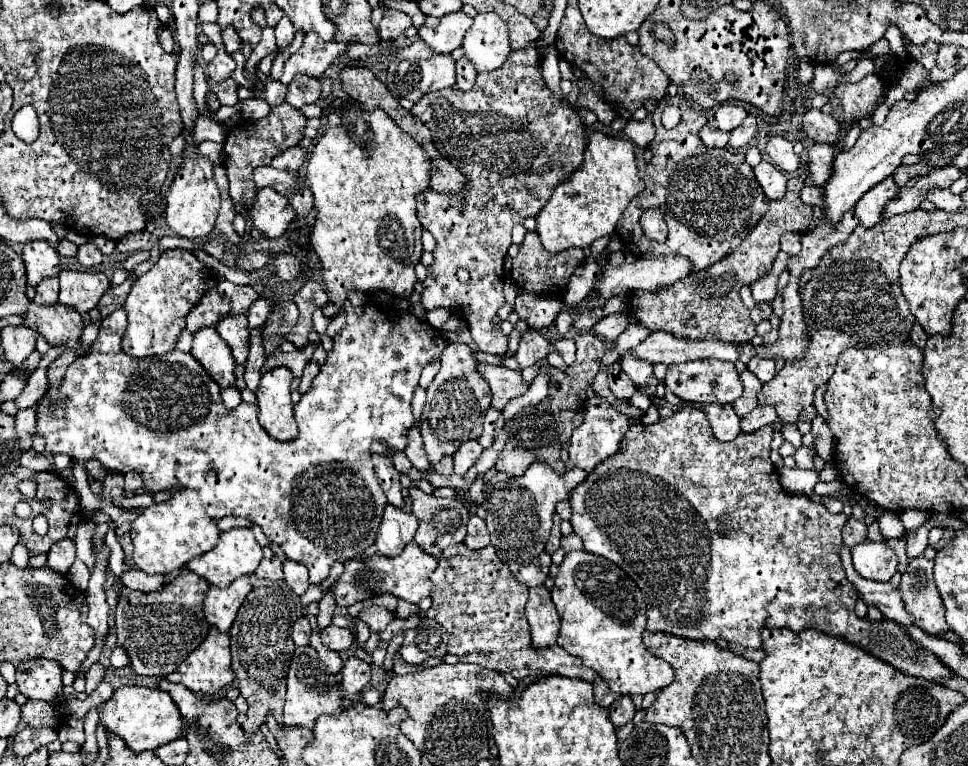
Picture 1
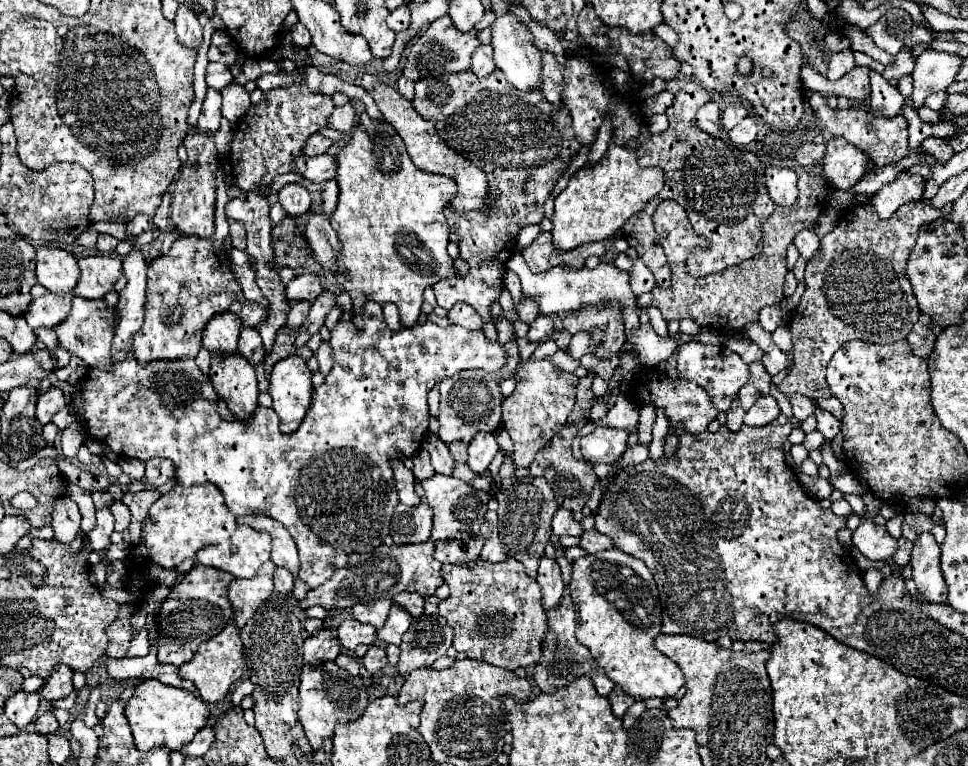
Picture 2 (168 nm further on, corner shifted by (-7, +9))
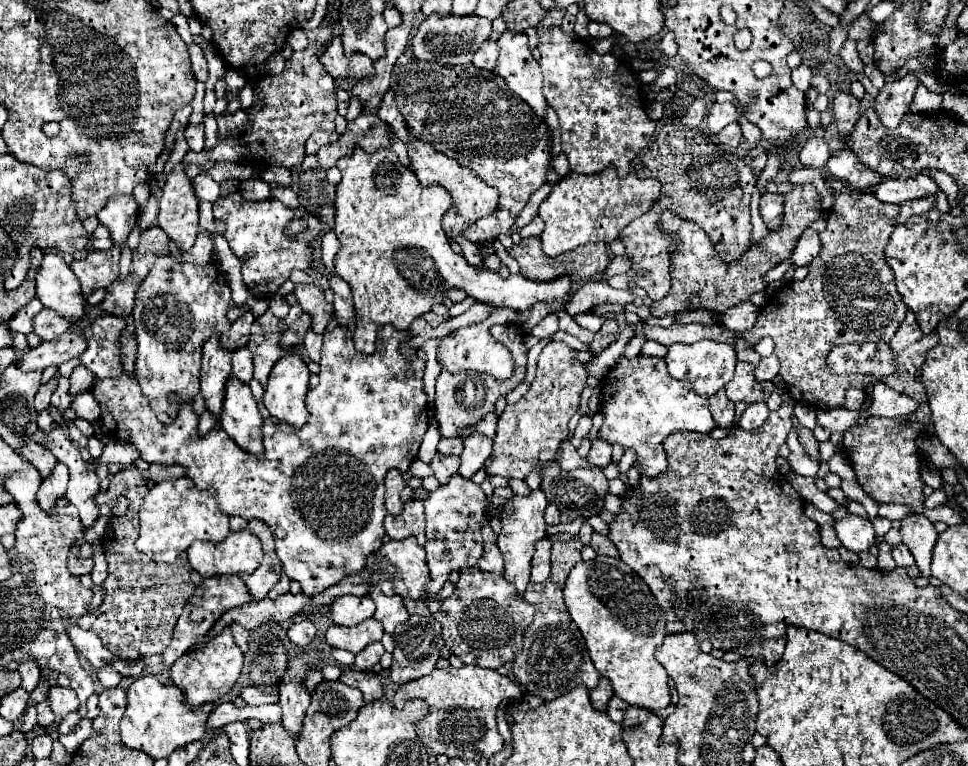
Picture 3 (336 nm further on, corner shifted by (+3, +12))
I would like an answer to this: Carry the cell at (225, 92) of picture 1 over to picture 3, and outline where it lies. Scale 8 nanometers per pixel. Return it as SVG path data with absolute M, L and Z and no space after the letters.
M192 43L188 47L188 53L190 53L190 59L192 59L192 69L194 69L194 75L198 81L208 81L208 63L206 63L206 57L204 57L204 51L200 45Z

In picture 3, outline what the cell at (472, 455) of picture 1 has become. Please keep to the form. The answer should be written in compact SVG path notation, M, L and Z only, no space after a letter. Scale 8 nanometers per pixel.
M470 433L464 439L464 453L460 455L460 475L470 479L490 457L492 453L492 439L488 439L482 433Z

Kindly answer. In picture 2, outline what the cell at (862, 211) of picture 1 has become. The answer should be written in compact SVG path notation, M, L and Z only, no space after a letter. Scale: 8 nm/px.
M902 172L898 178L890 184L886 184L882 190L878 190L872 198L872 204L880 218L890 218L894 210L898 210L902 204L918 202L924 198L924 178L916 174Z

